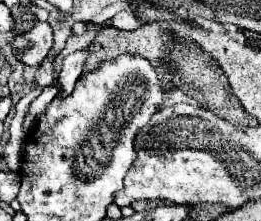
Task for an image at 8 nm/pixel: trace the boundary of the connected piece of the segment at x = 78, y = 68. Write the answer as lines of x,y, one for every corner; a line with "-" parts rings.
83,49
83,51
77,51
77,53
67,55
67,57
63,59
63,69
61,69
59,77
57,77
57,83
59,83
59,93
57,93
57,97
67,97
67,95
71,95
71,91
73,91
79,75
81,75
81,71
83,71
83,63
85,63
87,55
89,55
89,51

